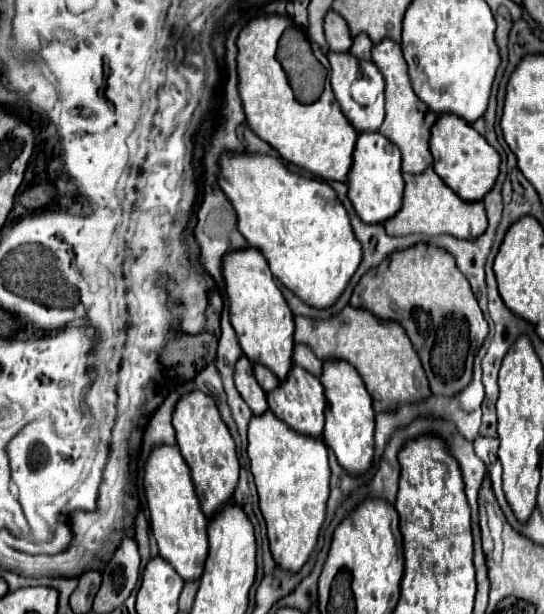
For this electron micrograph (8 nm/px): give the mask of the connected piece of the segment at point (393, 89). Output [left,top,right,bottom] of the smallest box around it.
[372,40,436,174]

